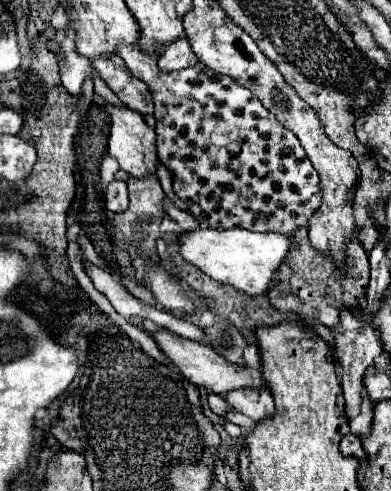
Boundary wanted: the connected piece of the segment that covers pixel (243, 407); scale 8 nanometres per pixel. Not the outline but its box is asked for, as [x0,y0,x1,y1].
[225,389,275,423]

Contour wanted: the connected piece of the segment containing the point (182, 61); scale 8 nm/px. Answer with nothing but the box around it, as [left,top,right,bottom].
[157,37,197,71]

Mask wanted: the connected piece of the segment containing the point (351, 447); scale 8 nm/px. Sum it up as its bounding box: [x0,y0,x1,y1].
[341,435,365,459]

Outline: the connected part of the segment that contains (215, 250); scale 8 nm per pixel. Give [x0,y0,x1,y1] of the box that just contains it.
[181,227,291,295]

